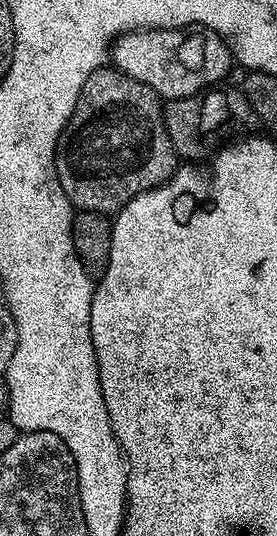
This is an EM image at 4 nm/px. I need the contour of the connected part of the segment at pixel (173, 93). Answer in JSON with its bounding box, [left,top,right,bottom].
[110,28,234,101]

